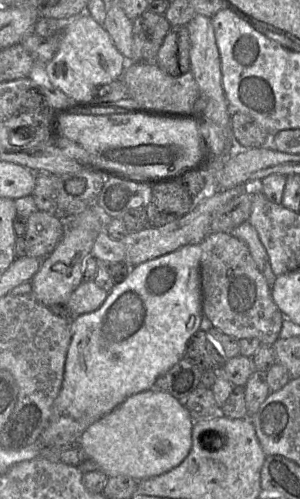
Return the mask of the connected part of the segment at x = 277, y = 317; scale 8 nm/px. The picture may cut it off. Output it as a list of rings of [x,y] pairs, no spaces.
[[[209,233],[201,242],[202,311],[213,327],[236,340],[255,338],[272,346],[279,338],[284,315],[271,296],[271,287],[258,270],[247,245],[231,233]]]

